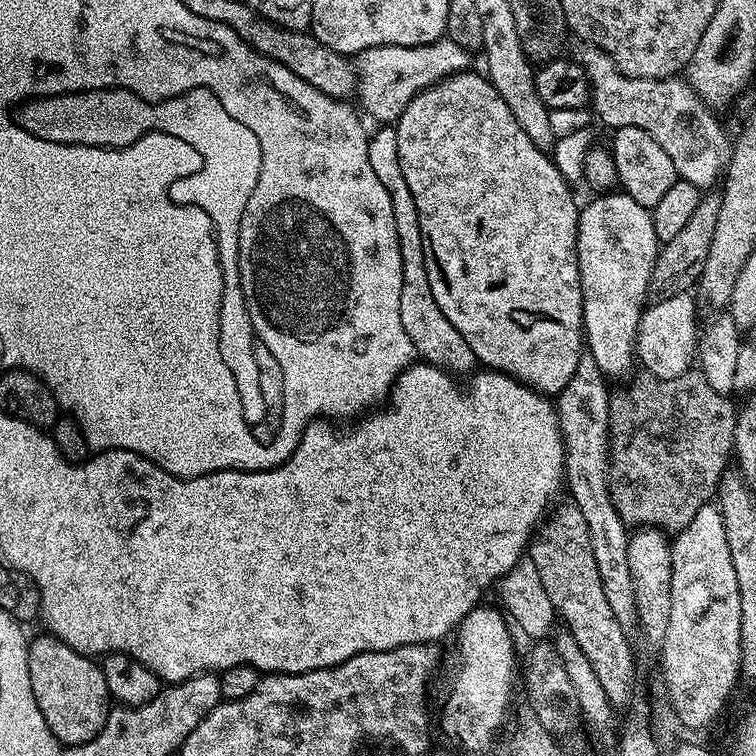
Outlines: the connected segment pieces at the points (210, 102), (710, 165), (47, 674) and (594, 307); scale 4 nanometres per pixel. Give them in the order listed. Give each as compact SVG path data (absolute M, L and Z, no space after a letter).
M108 88L104 94L104 106L114 106L114 120L120 118L120 148L125 148L133 140L148 132L174 134L174 138L184 138L198 154L202 154L202 170L174 182L168 187L168 197L175 204L198 206L206 210L216 235L218 258L222 266L222 310L218 314L218 350L230 378L234 378L234 390L242 405L242 418L248 424L263 422L266 418L267 395L261 393L255 349L257 338L252 331L250 310L246 310L246 294L240 284L238 270L238 230L242 226L242 214L246 214L246 202L258 186L258 174L262 170L262 146L250 126L242 126L238 118L230 118L222 102L210 90L195 88L169 100L153 102L135 96L124 88Z
M595 46L578 57L578 63L588 76L590 89L590 108L600 115L608 130L638 126L646 130L674 162L677 177L690 182L695 188L708 190L716 179L725 175L728 162L732 157L730 136L715 120L713 109L709 108L697 96L695 90L680 78L663 80L643 80L637 76L628 76L617 68L606 53Z
M33 635L28 642L30 686L34 690L34 702L38 702L38 710L42 710L46 726L61 745L90 742L102 730L110 711L104 669L93 657L75 652L57 636L43 635Z
M612 190L595 198L597 200L592 200L580 208L576 243L580 285L584 299L583 333L586 352L594 358L594 362L598 362L598 370L602 370L605 377L624 375L627 377L633 371L632 364L634 368L636 335L648 300L648 283L654 270L658 241L654 234L651 211L638 206L638 202L634 202L634 198L627 196L623 190Z

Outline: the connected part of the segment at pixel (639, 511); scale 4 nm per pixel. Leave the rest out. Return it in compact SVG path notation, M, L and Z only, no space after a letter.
M689 370L683 372L678 378L666 378L660 380L657 376L647 374L633 375L632 385L624 388L620 393L613 395L610 400L610 415L608 417L608 462L610 465L610 487L612 489L612 501L618 510L625 526L632 530L642 528L658 528L665 534L675 534L681 532L686 526L690 526L690 521L702 506L709 503L717 495L720 486L720 477L724 475L728 465L728 456L733 455L736 442L736 417L738 415L737 405L732 405L728 401L729 397L725 393L714 390L710 382L700 375L699 371Z

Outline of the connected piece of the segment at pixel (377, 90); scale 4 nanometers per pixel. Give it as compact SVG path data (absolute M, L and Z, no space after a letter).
M441 38L422 46L378 46L362 50L354 57L356 96L359 107L369 112L376 122L395 122L406 106L422 90L437 84L447 76L463 72L469 67L470 52L454 41Z

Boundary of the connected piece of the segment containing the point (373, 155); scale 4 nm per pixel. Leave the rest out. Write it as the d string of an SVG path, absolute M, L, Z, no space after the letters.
M392 126L377 128L380 129L369 135L368 153L370 167L374 169L378 182L386 186L386 194L390 194L390 206L394 206L394 226L398 230L398 250L402 254L402 303L398 305L398 314L402 314L402 327L406 329L406 334L410 334L410 342L417 357L443 372L471 373L478 364L474 350L470 350L466 338L462 338L462 334L454 330L454 322L450 322L450 318L442 314L438 302L434 302L434 290L430 290L422 230L418 226L418 206L414 206L414 194L410 194L410 186L406 186L406 178L402 175L402 166L398 162L398 134Z

